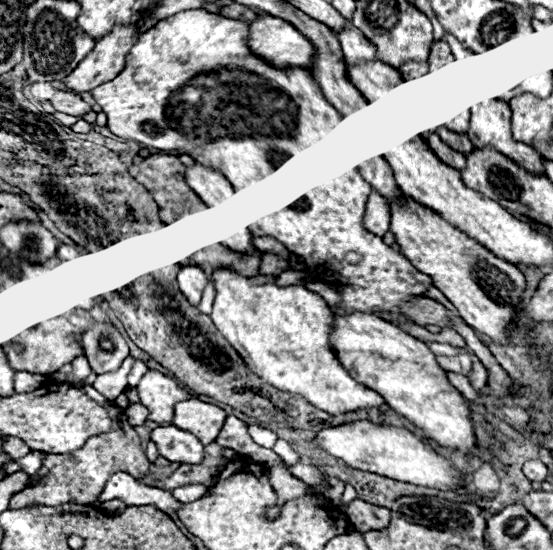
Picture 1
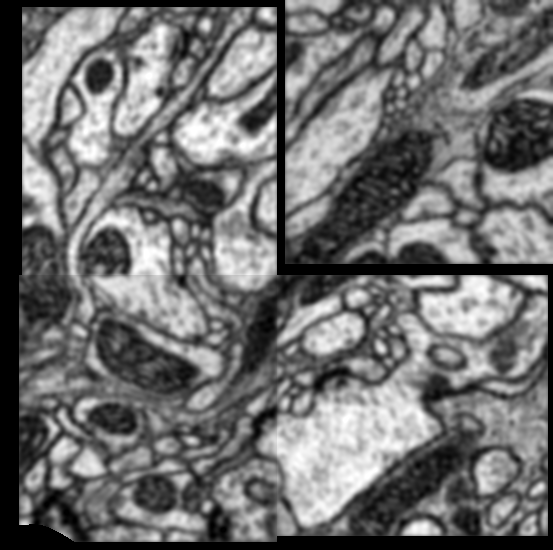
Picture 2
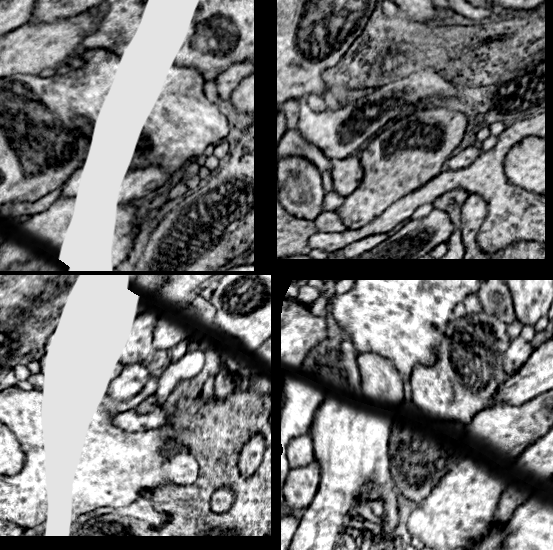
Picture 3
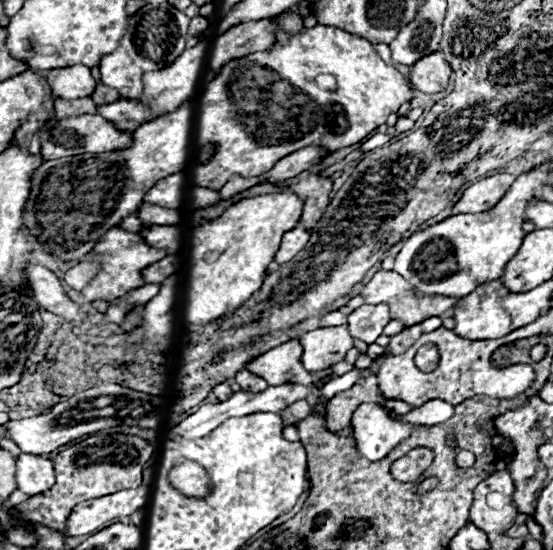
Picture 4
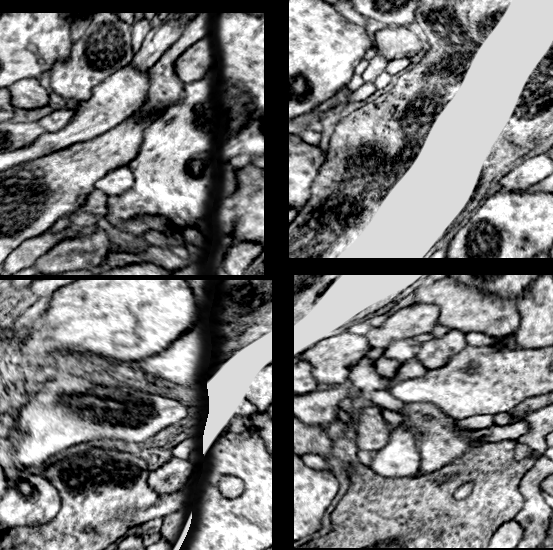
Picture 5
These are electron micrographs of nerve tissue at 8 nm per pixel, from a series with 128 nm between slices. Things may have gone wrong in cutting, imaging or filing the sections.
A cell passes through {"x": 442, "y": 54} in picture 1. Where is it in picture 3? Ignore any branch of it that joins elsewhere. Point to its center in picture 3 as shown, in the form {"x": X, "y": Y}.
{"x": 379, "y": 380}

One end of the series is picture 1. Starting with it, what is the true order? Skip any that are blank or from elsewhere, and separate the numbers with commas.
1, 5, 4, 3, 2

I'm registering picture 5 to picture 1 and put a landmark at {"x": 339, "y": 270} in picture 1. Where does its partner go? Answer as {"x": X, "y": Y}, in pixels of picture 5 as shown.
{"x": 152, "y": 235}

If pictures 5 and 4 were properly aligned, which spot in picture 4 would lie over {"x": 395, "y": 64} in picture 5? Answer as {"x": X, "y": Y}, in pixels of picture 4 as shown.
{"x": 423, "y": 103}

